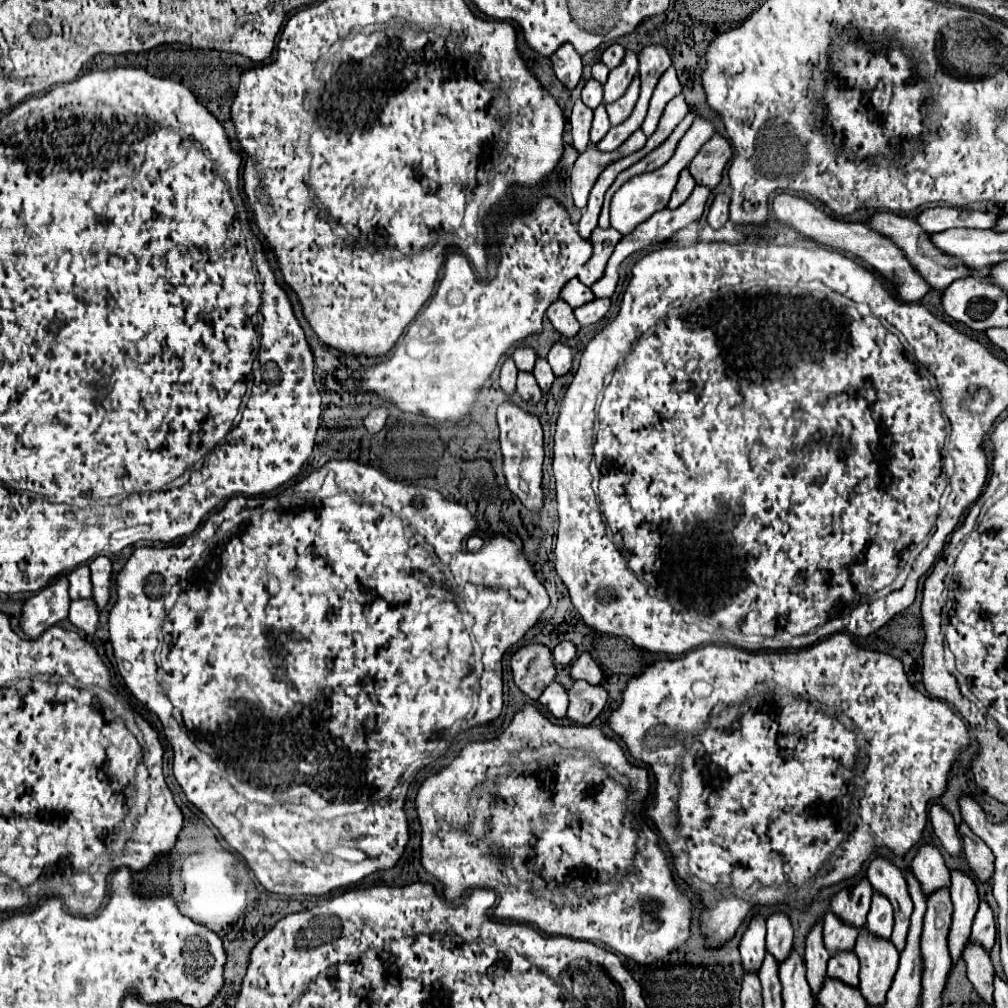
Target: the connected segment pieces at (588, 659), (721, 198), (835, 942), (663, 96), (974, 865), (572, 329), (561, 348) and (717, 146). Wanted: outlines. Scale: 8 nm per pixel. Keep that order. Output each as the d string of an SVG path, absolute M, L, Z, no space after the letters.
M582 653L580 657L576 657L576 661L572 663L570 675L572 675L572 679L586 679L588 683L602 681L602 669L590 653Z
M716 195L710 209L708 209L708 223L712 225L712 229L720 229L724 227L724 223L730 219L728 215L728 205L730 205L730 197L728 195Z
M828 911L824 917L824 945L828 951L850 951L854 949L858 929L842 919L836 919L836 913Z
M670 65L670 69L666 69L666 73L660 77L656 89L654 89L654 95L650 99L650 109L648 109L648 117L646 121L642 123L642 131L646 131L646 135L652 135L658 127L658 119L666 107L666 103L670 99L674 99L674 95L678 95L682 91L682 85L678 81L678 75L676 75L676 69L674 65Z
M960 823L958 827L960 837L964 841L964 853L968 859L968 867L974 875L974 879L980 881L990 881L992 879L992 851L990 847L968 827L968 823Z
M556 299L548 311L546 311L548 319L552 321L552 325L566 337L574 337L580 331L580 323L576 321L572 307L564 301L564 299Z
M554 343L548 353L548 363L552 365L552 371L556 377L568 373L572 369L572 349L566 343Z
M718 133L710 141L706 141L690 163L690 173L696 183L716 187L722 181L724 167L732 159L732 153L732 143Z

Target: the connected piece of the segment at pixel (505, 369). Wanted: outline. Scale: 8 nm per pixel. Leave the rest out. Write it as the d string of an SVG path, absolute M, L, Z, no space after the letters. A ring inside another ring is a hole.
M508 355L504 359L504 365L502 365L502 371L500 371L500 387L504 393L512 395L516 391L516 375L518 375L518 367L514 363L514 359Z

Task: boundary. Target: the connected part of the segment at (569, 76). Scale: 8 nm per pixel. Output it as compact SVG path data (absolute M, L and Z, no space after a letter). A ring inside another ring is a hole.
M564 43L558 47L558 51L550 59L552 59L552 67L554 67L556 77L568 89L574 89L580 81L580 75L582 75L582 61L580 61L578 51L570 43Z

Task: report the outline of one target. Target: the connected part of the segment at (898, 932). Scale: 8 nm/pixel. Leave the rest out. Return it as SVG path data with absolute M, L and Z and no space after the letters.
M878 855L868 865L868 881L872 883L874 891L884 893L894 907L894 931L890 941L898 947L898 951L904 949L910 915L912 915L912 899L908 895L908 885L904 879L904 873L884 855Z

